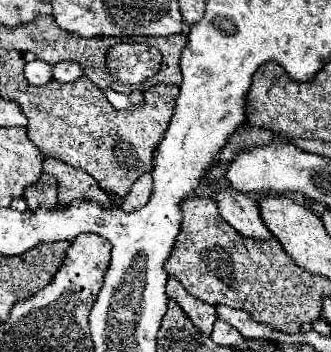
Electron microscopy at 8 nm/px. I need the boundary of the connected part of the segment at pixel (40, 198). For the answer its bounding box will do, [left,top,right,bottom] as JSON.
[23,172,57,210]

